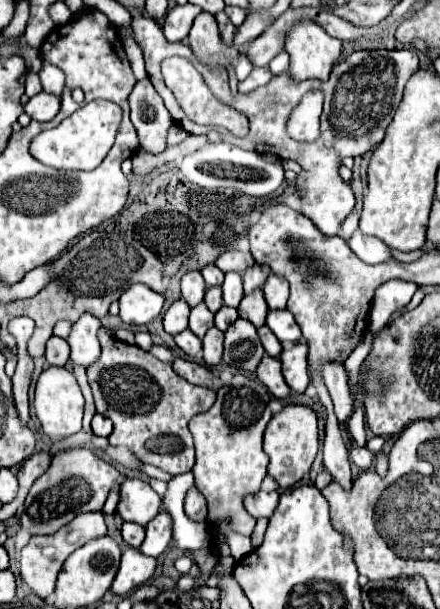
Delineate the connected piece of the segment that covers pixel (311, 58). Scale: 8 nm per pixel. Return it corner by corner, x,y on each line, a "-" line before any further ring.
300,20
286,36
286,50
292,58
288,76
302,82
308,78
328,80
342,54
342,42
328,36
312,20

